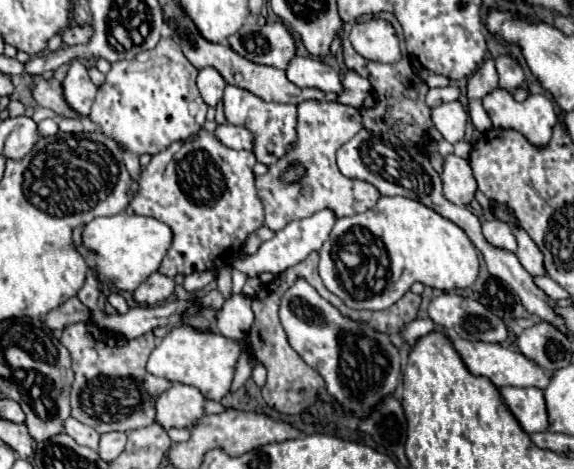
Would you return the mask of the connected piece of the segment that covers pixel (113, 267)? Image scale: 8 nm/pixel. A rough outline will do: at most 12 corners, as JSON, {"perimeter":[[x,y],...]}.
{"perimeter":[[116,213],[84,227],[96,271],[134,291],[158,271],[172,229]]}

